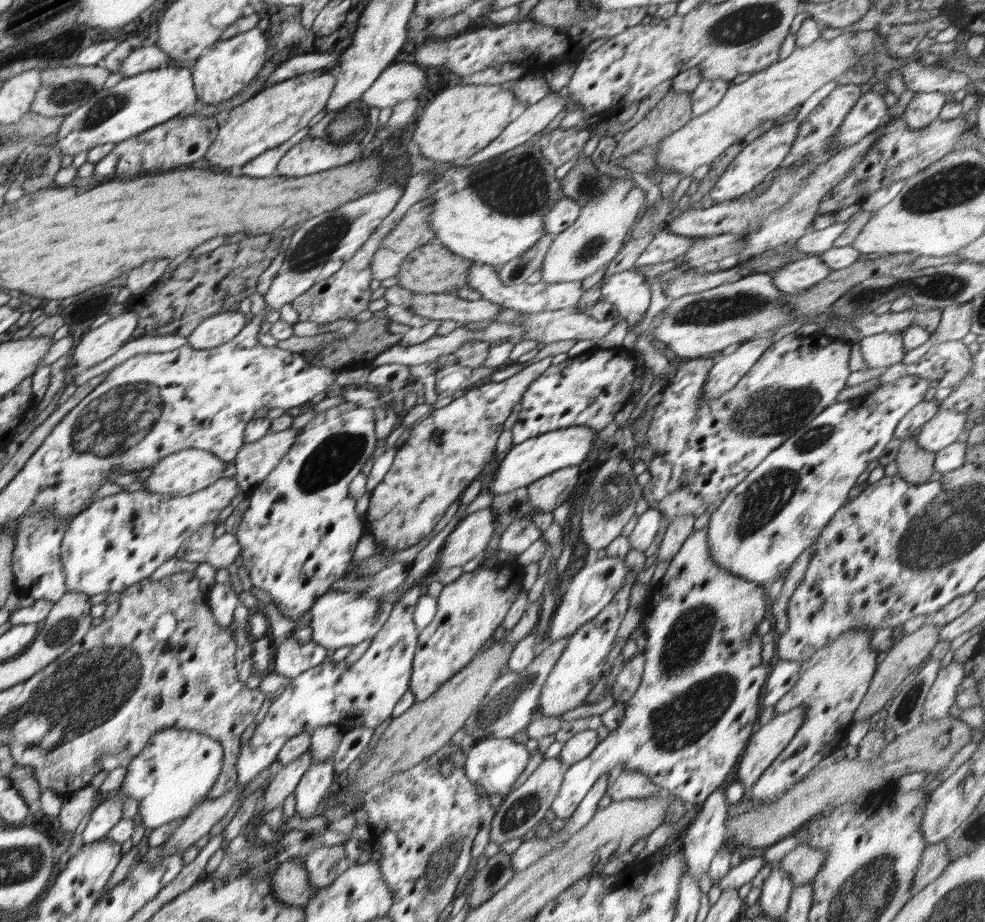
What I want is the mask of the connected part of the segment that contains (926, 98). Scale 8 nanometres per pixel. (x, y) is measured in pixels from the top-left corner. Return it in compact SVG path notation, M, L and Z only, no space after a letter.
M919 92L909 96L909 103L903 112L908 128L927 127L938 119L939 112L948 100L943 92Z

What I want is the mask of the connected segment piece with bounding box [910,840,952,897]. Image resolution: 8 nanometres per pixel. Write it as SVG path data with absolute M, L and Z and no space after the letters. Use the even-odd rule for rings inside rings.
M946 840L926 848L922 854L922 862L918 865L911 882L911 896L918 894L928 884L934 882L951 862Z

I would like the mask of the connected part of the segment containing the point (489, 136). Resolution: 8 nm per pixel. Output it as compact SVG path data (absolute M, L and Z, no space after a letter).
M468 84L448 87L442 93L436 95L432 102L424 103L416 120L416 127L412 132L412 140L420 147L421 154L427 159L436 162L453 162L460 158L470 158L478 151L486 148L490 142L511 123L510 112L517 103L513 92L507 88L507 84Z

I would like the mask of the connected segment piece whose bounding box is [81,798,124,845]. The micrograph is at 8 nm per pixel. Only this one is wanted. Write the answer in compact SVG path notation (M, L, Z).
M108 798L94 808L82 832L85 845L105 839L109 832L124 818L124 804L120 798Z

